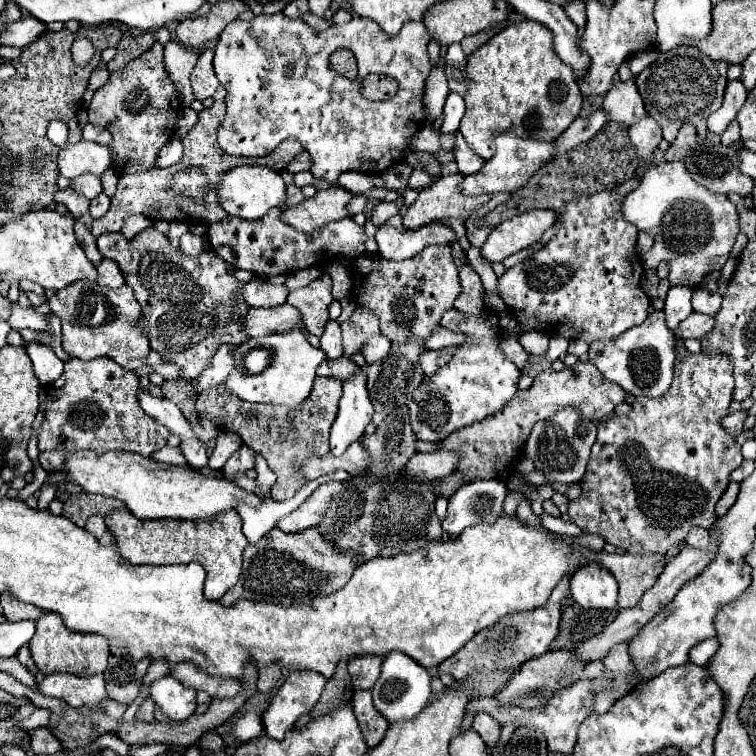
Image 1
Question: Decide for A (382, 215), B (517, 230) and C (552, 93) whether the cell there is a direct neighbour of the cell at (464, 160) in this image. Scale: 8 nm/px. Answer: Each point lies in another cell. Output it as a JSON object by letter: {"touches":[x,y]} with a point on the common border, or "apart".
{"A":"apart","B":"apart","C":{"touches":[469,146]}}

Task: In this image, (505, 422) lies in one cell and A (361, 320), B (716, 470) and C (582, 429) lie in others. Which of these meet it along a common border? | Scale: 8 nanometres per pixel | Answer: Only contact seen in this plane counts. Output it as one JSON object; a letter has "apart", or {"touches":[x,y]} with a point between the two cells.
{"A":"apart","B":{"touches":[604,419]},"C":{"touches":[551,415]}}

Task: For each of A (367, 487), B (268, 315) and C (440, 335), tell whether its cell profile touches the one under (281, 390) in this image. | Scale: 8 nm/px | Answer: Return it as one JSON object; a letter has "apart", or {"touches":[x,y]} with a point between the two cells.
{"A":"apart","B":{"touches":[278,333]},"C":"apart"}

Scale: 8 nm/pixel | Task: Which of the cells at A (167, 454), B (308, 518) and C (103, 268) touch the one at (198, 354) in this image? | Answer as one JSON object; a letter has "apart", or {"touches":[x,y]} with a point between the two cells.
{"A":"apart","B":"apart","C":{"touches":[117,266]}}

